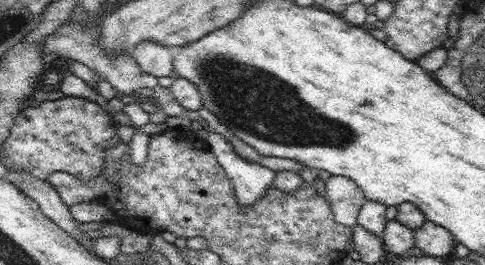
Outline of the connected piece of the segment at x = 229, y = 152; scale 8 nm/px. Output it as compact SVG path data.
M210 131L206 136L209 149L223 167L227 179L232 183L235 197L241 206L251 206L267 190L273 187L276 172L238 155L233 145L223 135Z

